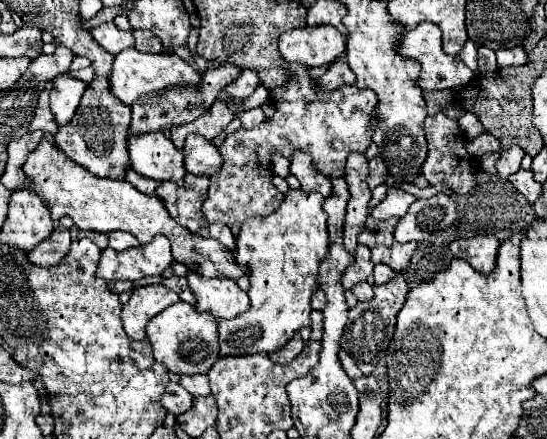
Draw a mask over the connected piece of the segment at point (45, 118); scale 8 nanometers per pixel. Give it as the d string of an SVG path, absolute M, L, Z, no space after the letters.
M51 81L45 85L45 89L43 89L43 93L39 95L39 103L37 103L37 109L35 109L35 117L33 117L33 121L31 121L31 131L47 131L47 133L51 133L51 135L55 135L57 133L57 123L55 123L55 117L53 117L53 113L51 113L51 109L49 109L49 91L51 91Z

